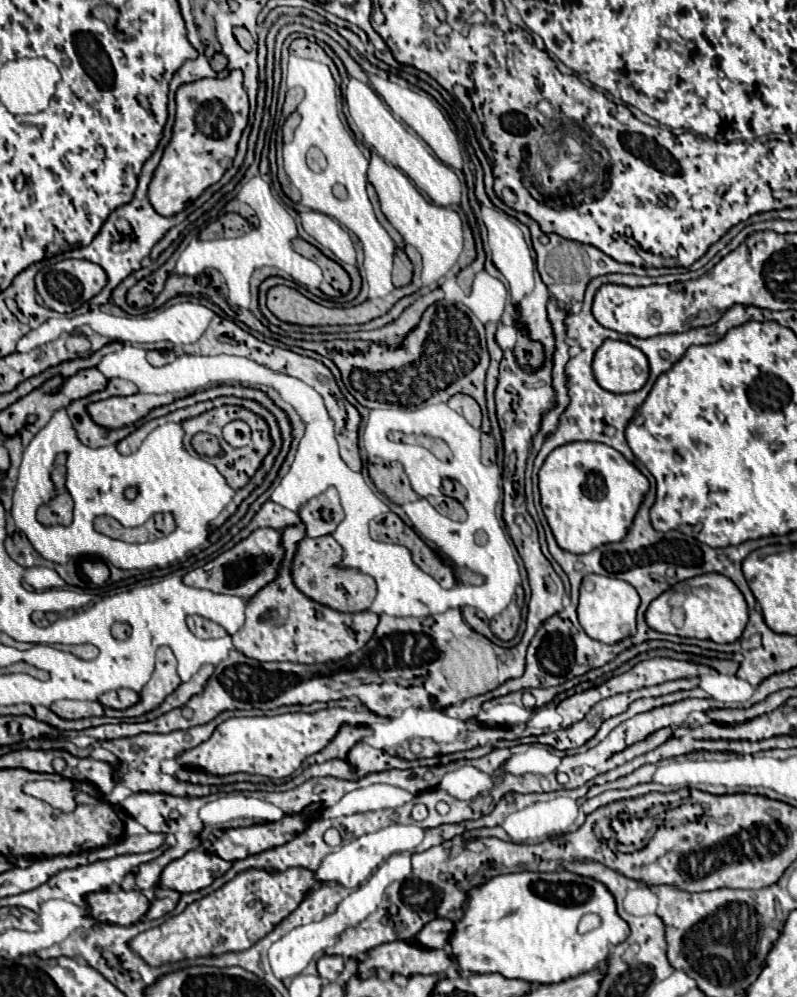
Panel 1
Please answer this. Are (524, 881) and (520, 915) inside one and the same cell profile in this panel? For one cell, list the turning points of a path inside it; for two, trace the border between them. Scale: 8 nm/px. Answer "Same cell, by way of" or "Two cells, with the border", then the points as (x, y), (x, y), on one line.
Same cell, by way of (526, 898)

